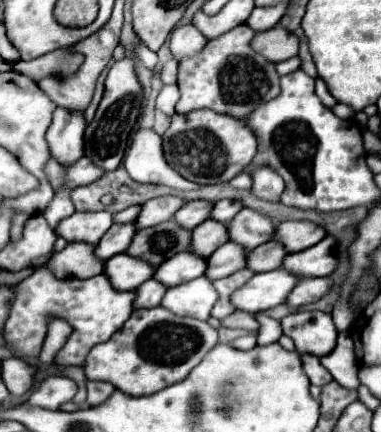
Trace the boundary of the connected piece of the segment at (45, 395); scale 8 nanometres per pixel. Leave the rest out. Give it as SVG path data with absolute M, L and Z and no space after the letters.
M46 377L40 387L32 393L30 403L34 407L44 407L44 409L58 409L62 403L72 401L74 395L78 393L78 385L70 377Z

